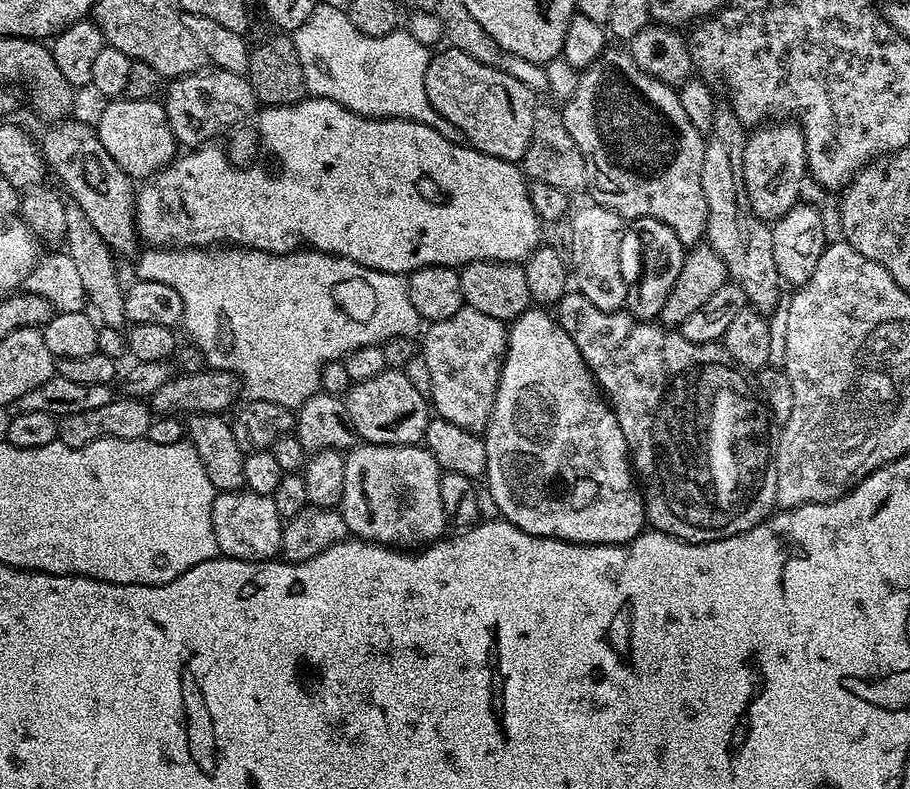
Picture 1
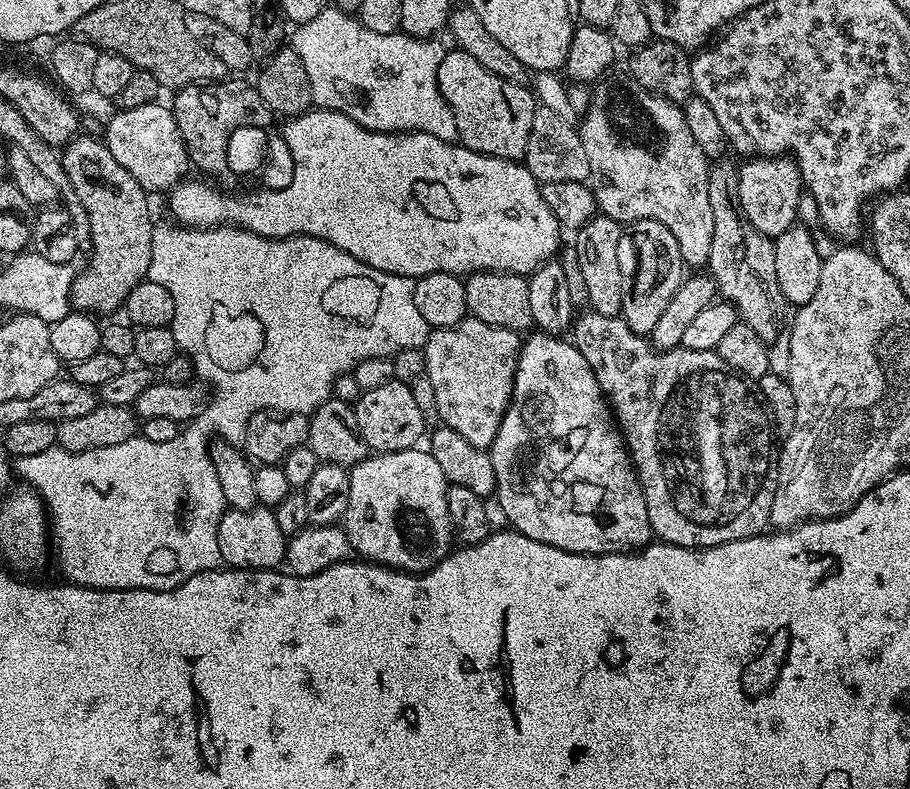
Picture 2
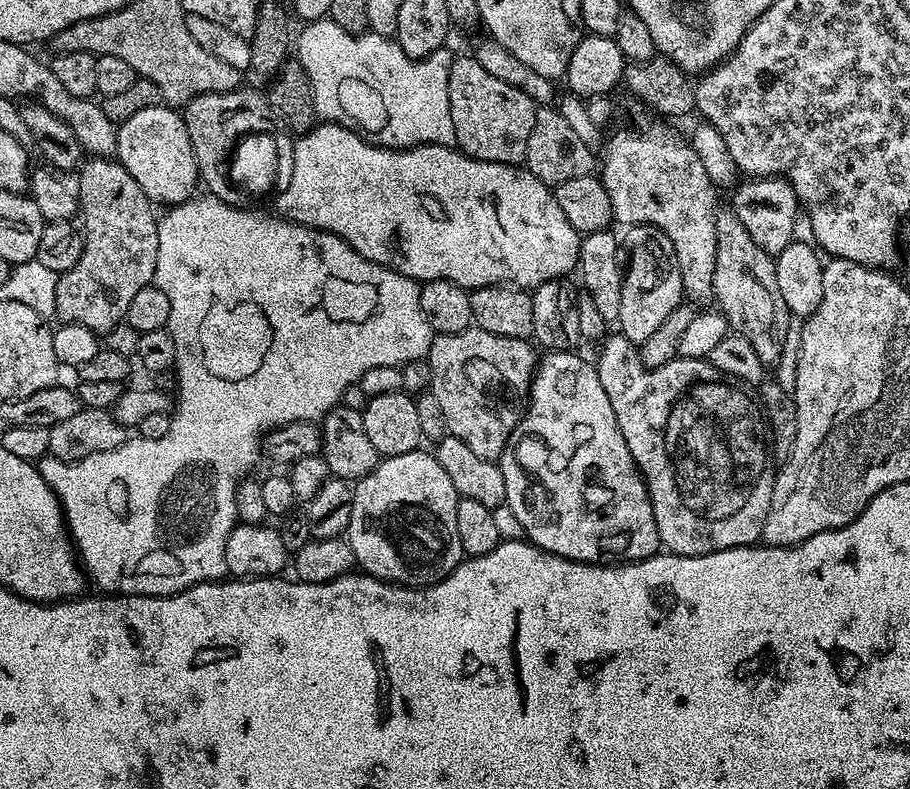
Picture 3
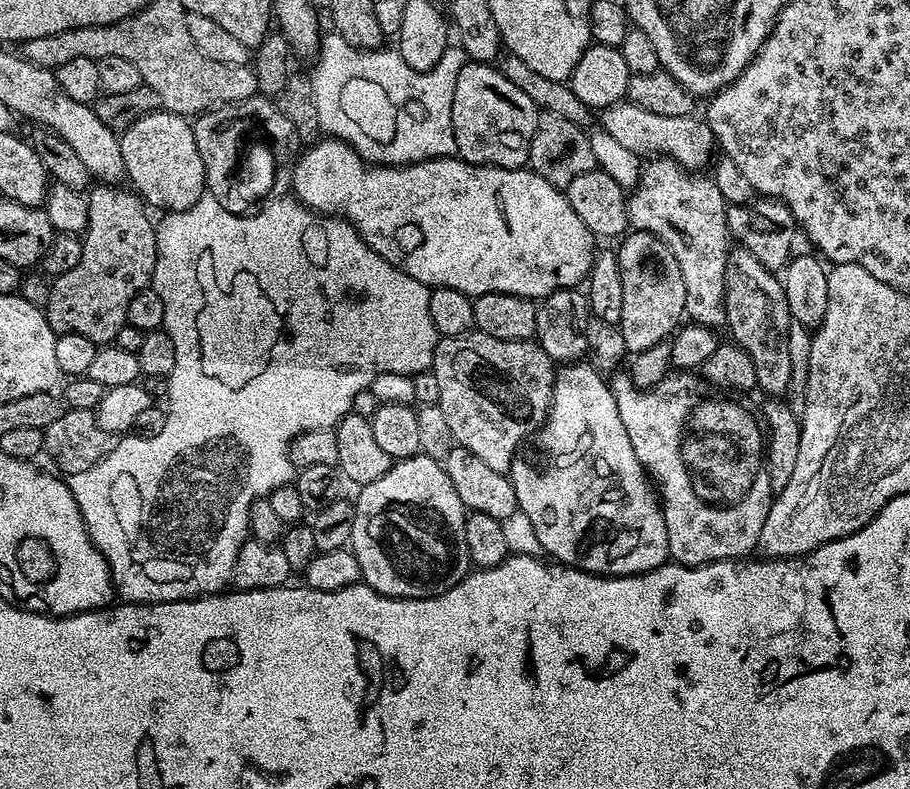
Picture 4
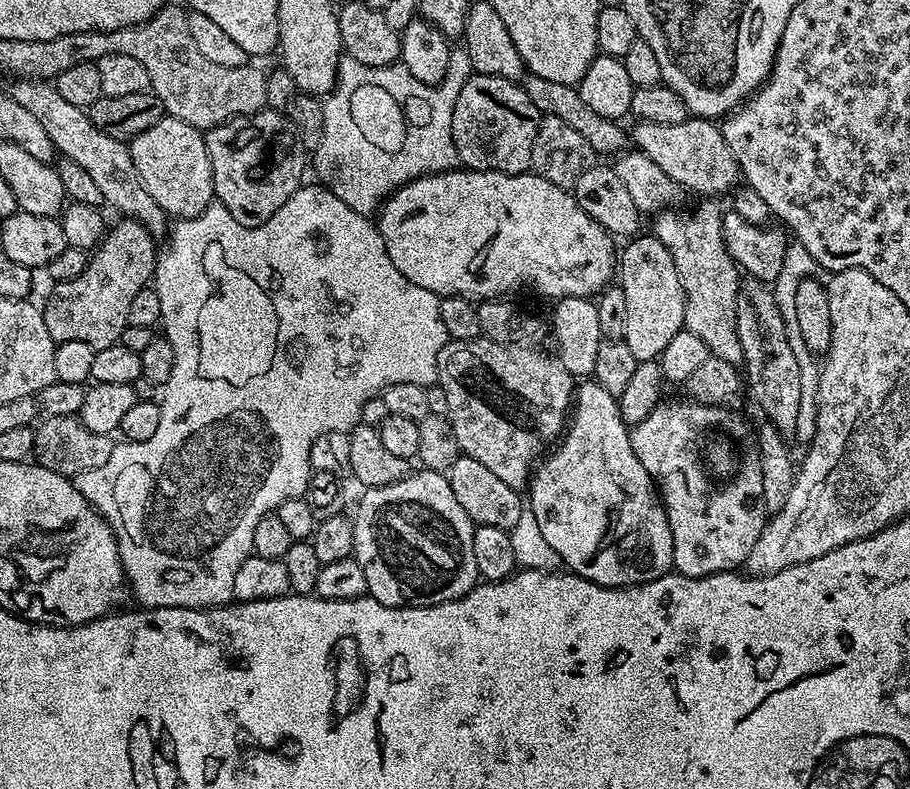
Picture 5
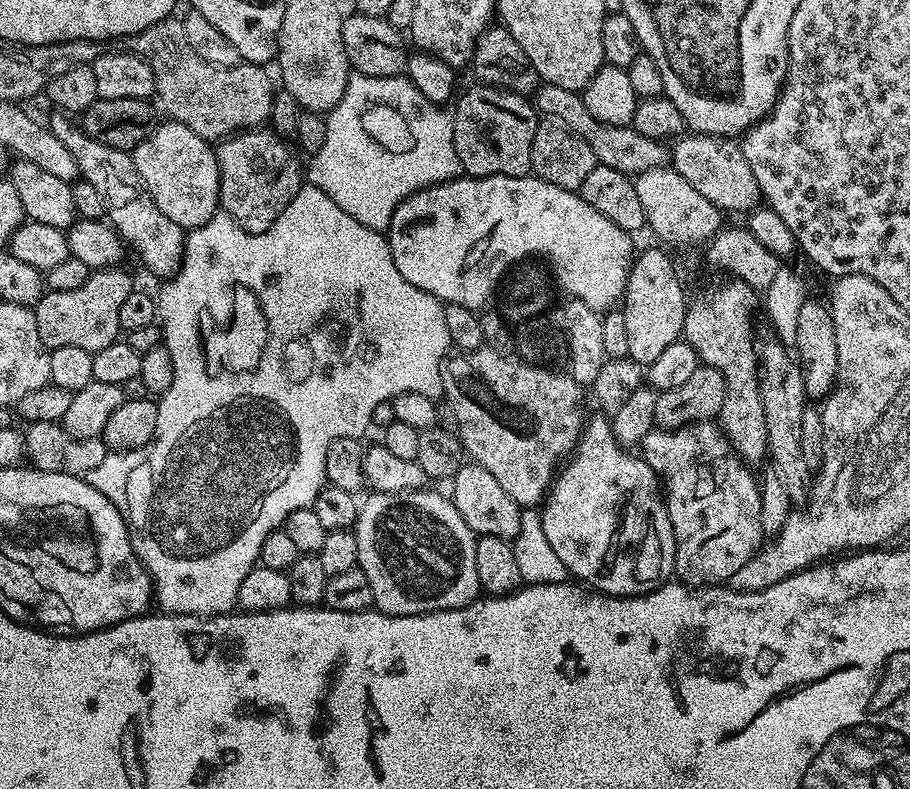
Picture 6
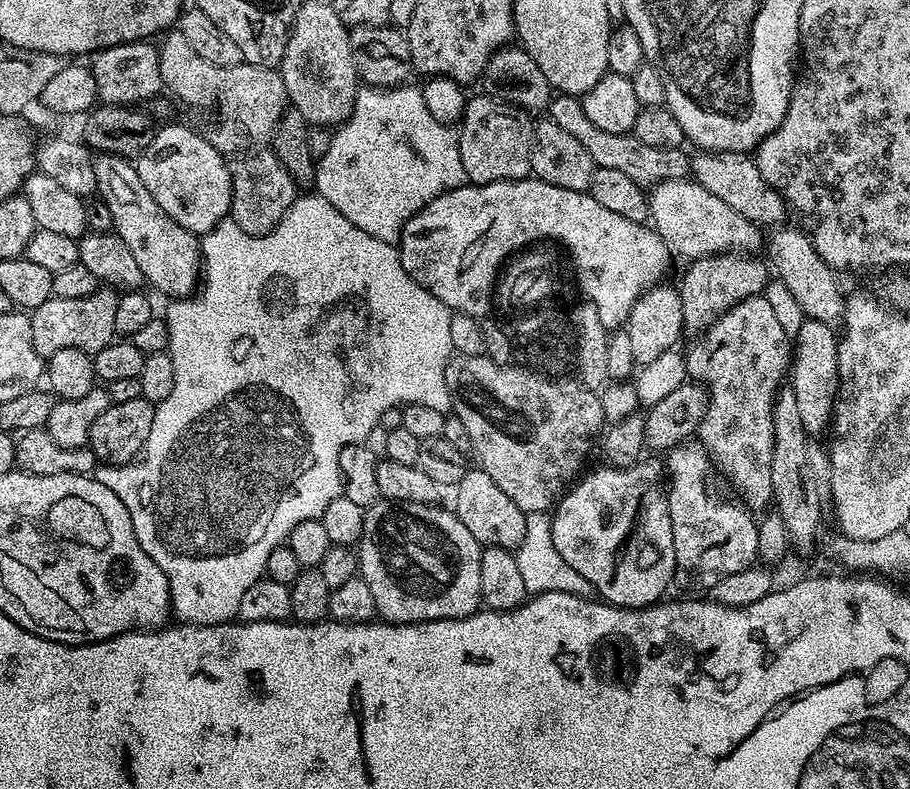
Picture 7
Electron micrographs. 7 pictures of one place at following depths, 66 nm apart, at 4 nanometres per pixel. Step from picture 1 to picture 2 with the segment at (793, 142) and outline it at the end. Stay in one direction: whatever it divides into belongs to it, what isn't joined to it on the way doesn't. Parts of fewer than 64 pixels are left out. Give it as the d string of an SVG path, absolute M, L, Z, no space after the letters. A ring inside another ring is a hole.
M785 154L783 156L758 156L748 158L739 165L738 171L738 202L740 211L761 234L769 238L781 236L787 228L793 227L797 223L796 211L800 208L800 192L802 196L802 185L800 183L800 171L795 160Z

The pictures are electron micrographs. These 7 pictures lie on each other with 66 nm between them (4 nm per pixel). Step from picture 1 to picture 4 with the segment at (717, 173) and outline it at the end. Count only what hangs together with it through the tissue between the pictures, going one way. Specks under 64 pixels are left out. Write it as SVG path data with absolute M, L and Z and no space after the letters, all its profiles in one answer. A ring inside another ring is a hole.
M739 246L728 253L726 274L724 275L724 318L726 328L732 331L731 339L754 362L754 378L756 388L764 391L768 398L780 398L788 392L791 380L791 364L787 334L794 325L790 310L786 306L786 294L781 277L777 273L766 270L750 250Z

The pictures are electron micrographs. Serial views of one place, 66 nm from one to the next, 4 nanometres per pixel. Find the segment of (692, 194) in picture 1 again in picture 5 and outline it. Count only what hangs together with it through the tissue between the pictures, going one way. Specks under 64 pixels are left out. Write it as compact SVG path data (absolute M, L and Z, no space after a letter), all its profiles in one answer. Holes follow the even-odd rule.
M712 198L701 199L697 208L689 212L672 212L676 210L664 210L655 217L656 228L654 234L670 250L670 258L674 258L674 266L678 266L678 274L682 278L682 290L686 298L686 314L684 326L690 334L698 334L702 342L706 342L711 355L722 358L726 362L739 365L744 359L742 346L738 342L738 330L736 329L736 296L740 292L742 272L736 261L730 258L730 254L724 245L722 238L722 208Z

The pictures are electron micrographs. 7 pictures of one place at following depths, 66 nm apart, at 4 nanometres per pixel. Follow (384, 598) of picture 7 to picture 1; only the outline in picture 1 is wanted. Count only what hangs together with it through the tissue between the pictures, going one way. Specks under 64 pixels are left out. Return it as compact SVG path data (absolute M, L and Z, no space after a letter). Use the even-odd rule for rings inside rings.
M357 443L344 457L346 466L346 483L342 485L342 498L340 499L339 511L344 516L344 521L349 533L357 540L366 540L370 544L386 544L389 548L399 548L401 550L420 550L425 546L431 546L445 535L444 528L448 524L448 516L444 512L442 502L442 490L440 489L440 477L442 470L438 466L436 459L428 453L428 449L414 444L366 444Z

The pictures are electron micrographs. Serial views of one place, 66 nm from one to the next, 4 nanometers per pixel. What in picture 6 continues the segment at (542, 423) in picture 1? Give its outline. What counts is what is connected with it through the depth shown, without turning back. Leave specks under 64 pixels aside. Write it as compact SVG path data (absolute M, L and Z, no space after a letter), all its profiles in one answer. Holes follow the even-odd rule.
M600 416L593 420L591 417L585 423L574 451L557 471L539 509L542 528L569 577L606 596L644 596L665 583L676 566L676 539L670 526L666 496L656 471L639 455L615 443L609 421Z

